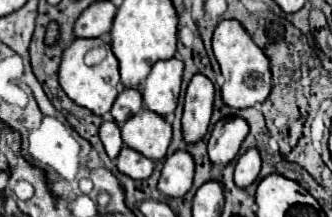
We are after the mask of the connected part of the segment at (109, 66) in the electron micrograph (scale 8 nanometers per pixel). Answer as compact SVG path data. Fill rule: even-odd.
M75 38L63 52L59 66L59 84L67 92L67 96L75 100L79 106L91 110L97 116L109 114L121 88L121 74L117 74L117 58L113 58L113 52L109 50L109 42L105 42L103 38ZM93 46L103 46L107 50L107 56L103 62L95 66L87 66L83 58Z

